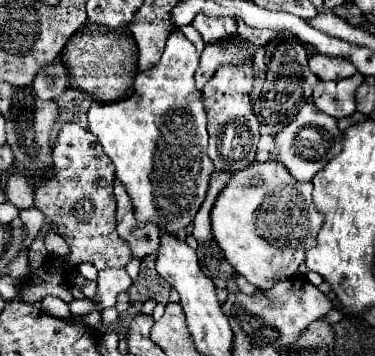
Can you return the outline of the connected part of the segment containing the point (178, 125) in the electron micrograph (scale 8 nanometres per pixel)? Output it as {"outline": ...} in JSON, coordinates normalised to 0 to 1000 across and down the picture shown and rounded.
{"outline":[[[464,81],[432,166],[405,194],[363,211],[352,272],[309,289],[251,284],[235,306],[235,362],[299,447],[309,497],[331,514],[363,610],[384,626],[416,621],[432,654],[469,654],[512,626],[571,480],[549,435],[555,374],[539,256],[517,233],[528,183],[533,143],[480,81]]]}

